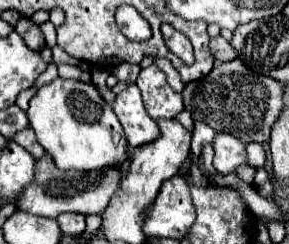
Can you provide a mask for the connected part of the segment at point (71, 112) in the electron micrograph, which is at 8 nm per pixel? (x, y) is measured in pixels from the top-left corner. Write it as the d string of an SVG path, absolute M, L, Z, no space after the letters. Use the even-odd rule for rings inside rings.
M56 77L52 83L38 89L26 115L38 143L62 171L100 171L102 167L114 167L114 163L122 163L130 151L112 105L86 81L64 81Z

